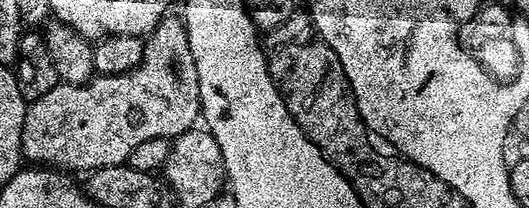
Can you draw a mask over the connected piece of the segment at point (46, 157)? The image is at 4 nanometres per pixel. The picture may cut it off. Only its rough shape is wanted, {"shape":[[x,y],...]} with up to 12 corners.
{"shape":[[179,16],[122,74],[57,83],[31,102],[23,160],[125,164],[202,117]]}

